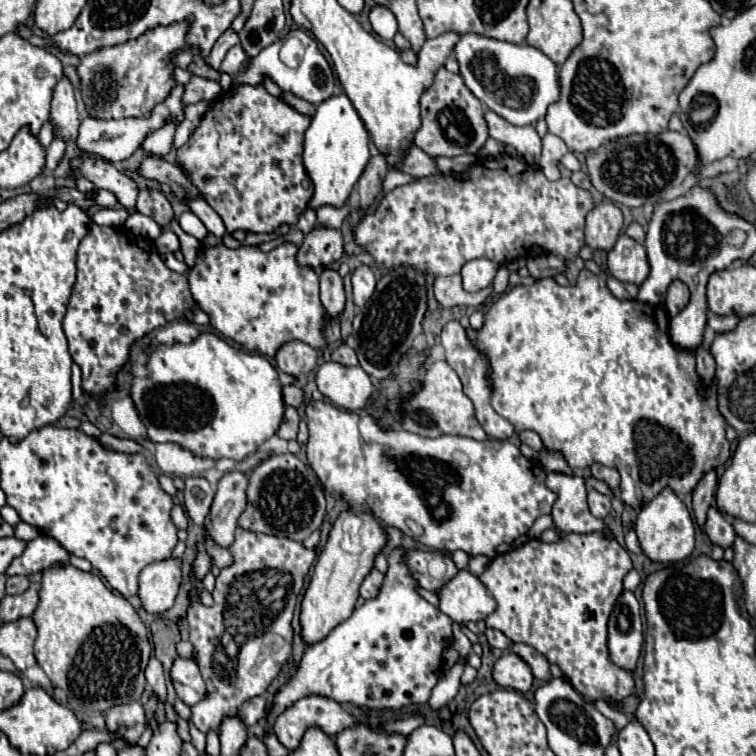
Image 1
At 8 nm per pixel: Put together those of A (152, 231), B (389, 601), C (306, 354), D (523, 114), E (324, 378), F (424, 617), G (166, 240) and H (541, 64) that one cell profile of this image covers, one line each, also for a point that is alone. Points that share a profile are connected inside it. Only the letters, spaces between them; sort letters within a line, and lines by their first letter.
A
B F
C
D H
E
G

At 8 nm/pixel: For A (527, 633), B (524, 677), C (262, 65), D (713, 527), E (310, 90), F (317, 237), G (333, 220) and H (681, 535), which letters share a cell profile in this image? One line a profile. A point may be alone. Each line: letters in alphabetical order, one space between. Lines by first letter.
A
B
C E
D
F
G
H

